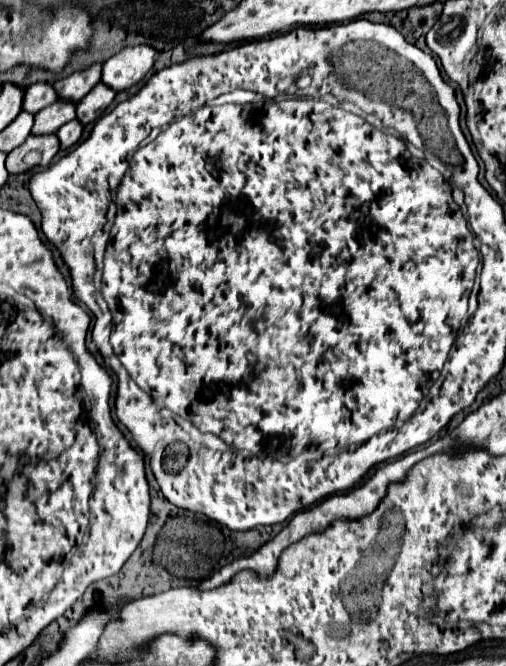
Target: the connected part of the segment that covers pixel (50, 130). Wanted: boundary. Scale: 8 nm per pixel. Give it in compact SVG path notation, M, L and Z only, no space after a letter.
M58 100L34 116L32 134L36 134L36 136L56 134L60 126L64 126L68 120L74 120L74 118L76 118L76 104Z

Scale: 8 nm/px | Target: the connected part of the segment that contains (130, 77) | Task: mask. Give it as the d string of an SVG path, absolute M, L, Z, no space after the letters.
M128 46L102 66L102 84L114 92L128 90L138 84L154 66L156 50L152 46Z

